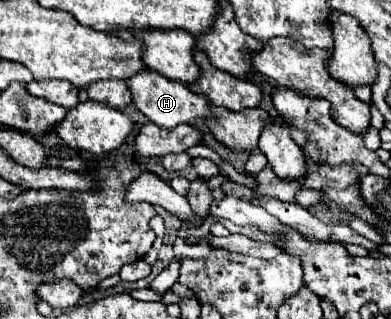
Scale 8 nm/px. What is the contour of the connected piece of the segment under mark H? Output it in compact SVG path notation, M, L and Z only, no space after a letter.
M143 70L143 74L135 74L127 80L129 90L133 94L133 104L157 126L161 128L175 128L177 124L195 124L197 120L205 120L211 116L209 102L201 94L189 90L183 82L171 82L155 70Z

